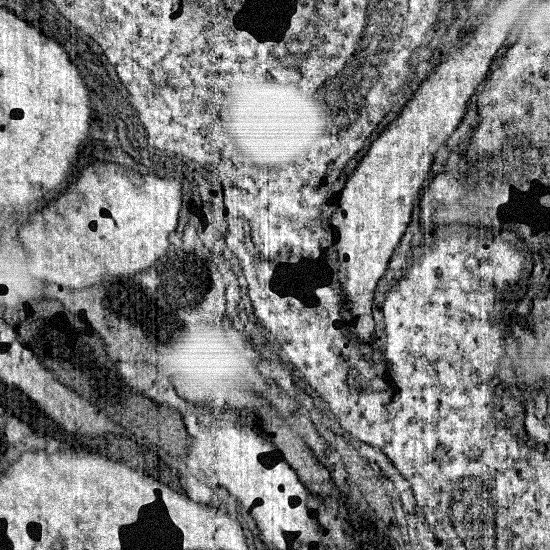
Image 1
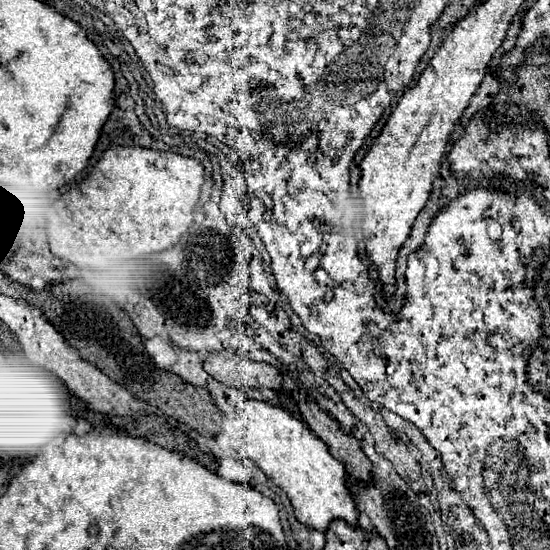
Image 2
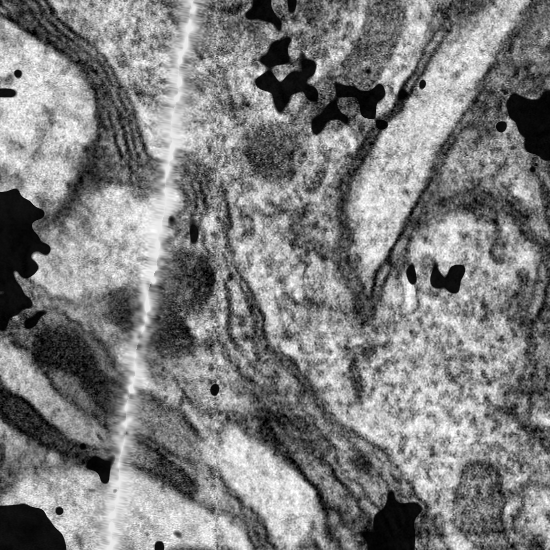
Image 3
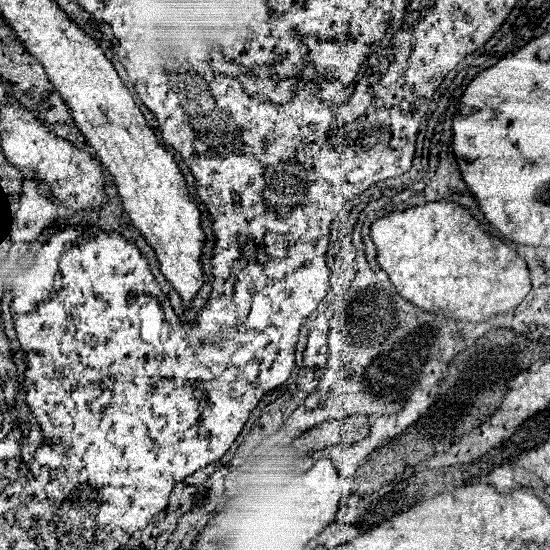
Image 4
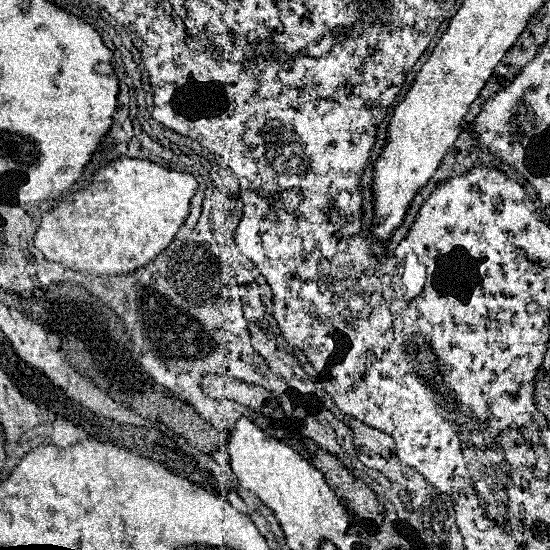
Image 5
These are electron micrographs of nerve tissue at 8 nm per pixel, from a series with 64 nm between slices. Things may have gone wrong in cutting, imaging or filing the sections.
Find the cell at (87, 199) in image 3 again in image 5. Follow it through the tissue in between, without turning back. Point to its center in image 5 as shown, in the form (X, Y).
(127, 216)

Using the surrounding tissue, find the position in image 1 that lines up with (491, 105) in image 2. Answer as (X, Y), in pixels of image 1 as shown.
(472, 139)

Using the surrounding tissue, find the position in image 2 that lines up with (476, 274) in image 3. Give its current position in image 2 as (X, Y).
(498, 247)

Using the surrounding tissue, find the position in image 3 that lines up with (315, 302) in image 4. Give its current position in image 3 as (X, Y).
(242, 272)

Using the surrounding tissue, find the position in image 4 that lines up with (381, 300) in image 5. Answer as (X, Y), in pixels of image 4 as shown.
(185, 349)

